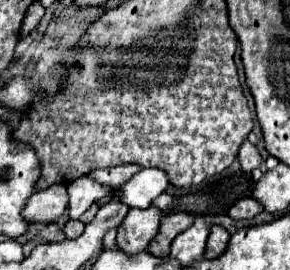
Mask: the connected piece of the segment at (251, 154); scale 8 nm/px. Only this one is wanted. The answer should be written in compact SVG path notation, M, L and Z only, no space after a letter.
M244 141L242 147L240 147L240 153L238 153L238 161L240 161L244 173L252 173L256 167L260 167L262 157L260 157L258 149L250 141Z

